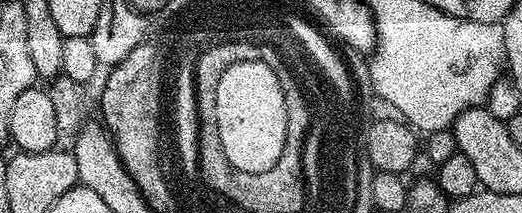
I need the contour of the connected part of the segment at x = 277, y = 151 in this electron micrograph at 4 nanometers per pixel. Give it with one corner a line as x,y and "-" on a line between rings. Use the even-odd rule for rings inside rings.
233,63
221,75
215,96
215,118
225,159
237,171
264,173
281,159
286,139
285,95
272,68
265,63

